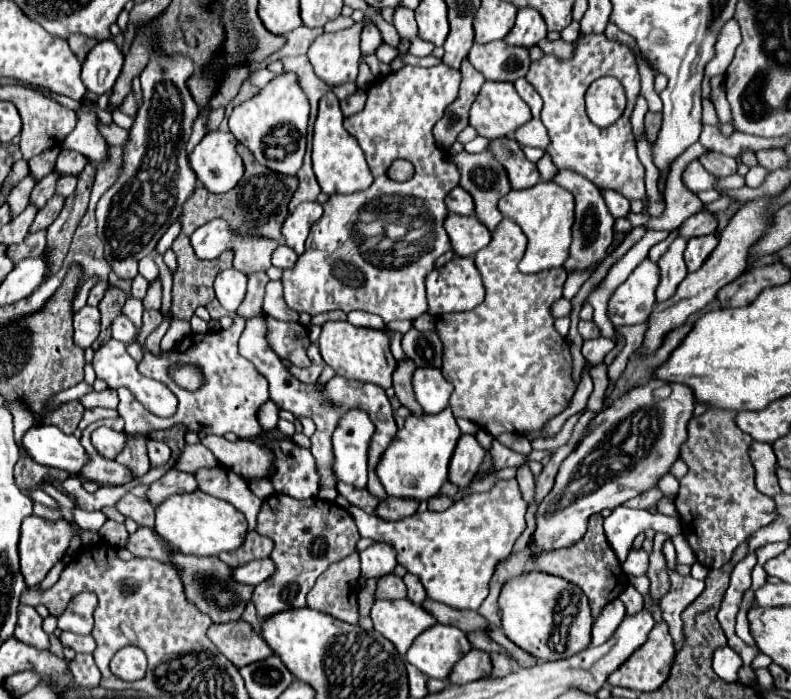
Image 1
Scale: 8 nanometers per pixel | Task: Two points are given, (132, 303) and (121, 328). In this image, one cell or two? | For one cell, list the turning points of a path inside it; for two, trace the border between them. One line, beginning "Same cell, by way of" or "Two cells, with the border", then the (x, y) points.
Two cells, with the border (122, 315), (129, 318), (136, 328), (134, 341)

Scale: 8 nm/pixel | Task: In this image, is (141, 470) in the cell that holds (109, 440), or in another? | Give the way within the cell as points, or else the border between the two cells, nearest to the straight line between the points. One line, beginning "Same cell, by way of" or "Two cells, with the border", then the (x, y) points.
Two cells, with the border (116, 460), (116, 457), (122, 451), (124, 451), (126, 447), (128, 447), (128, 443), (132, 440), (132, 435)

